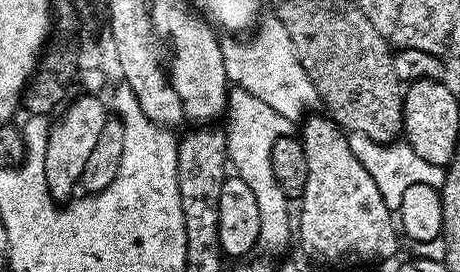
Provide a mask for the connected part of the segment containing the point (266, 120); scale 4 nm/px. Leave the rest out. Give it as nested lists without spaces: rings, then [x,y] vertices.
[[[232,86],[229,91],[229,116],[235,123],[239,123],[239,143],[247,147],[247,160],[243,167],[247,172],[242,172],[241,177],[253,189],[257,197],[257,205],[261,213],[261,229],[259,230],[259,243],[267,247],[283,247],[293,239],[293,207],[289,204],[289,196],[281,189],[275,176],[271,154],[273,141],[282,135],[290,135],[293,123],[273,109],[265,105],[260,98],[253,97],[245,89]]]

